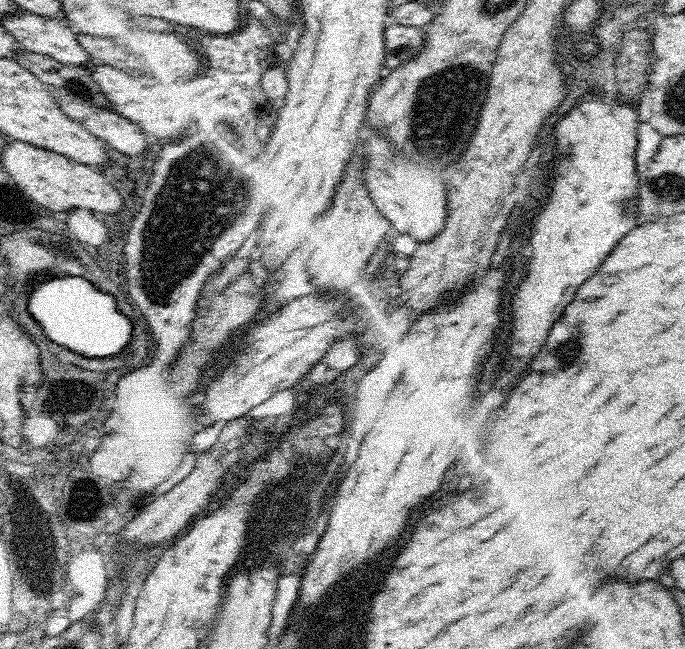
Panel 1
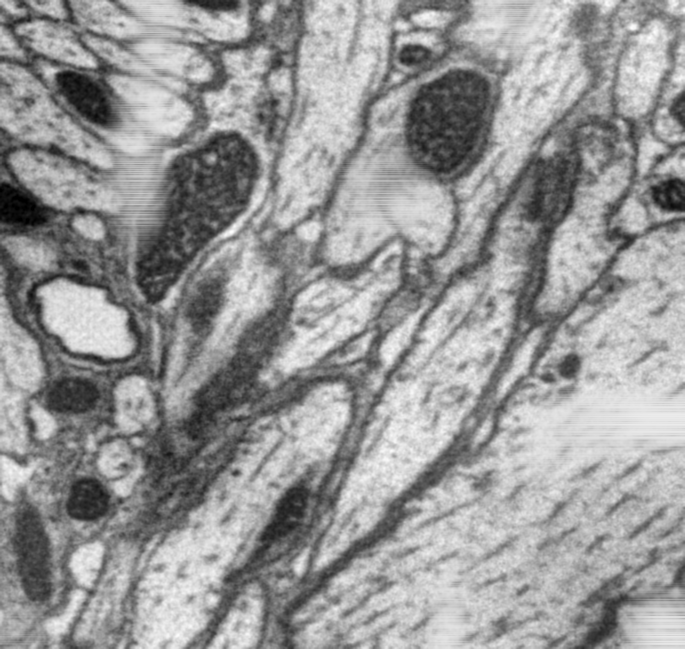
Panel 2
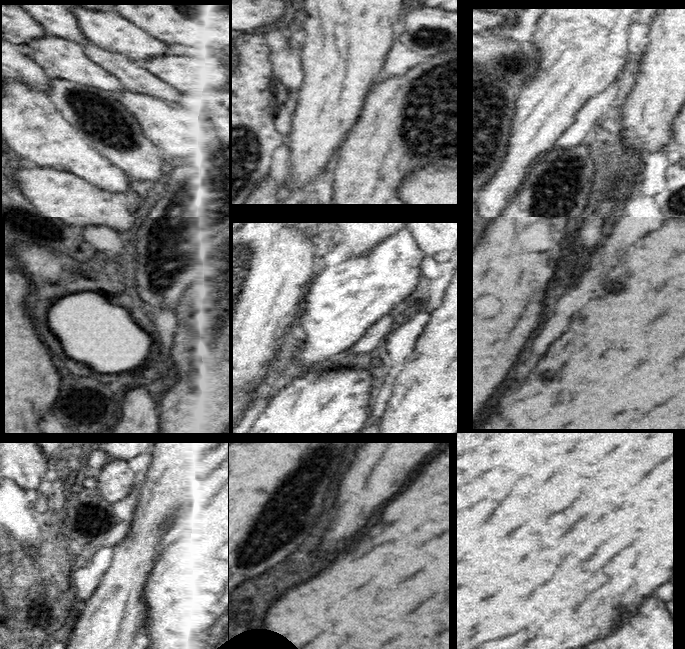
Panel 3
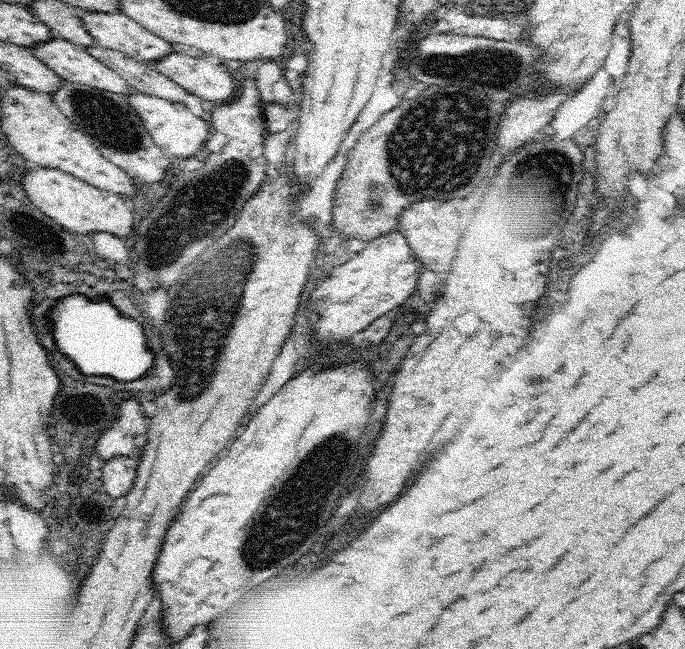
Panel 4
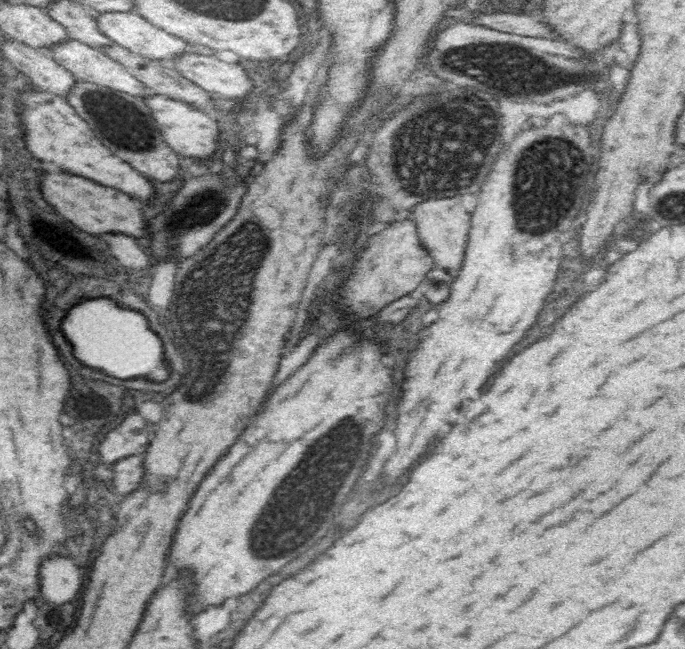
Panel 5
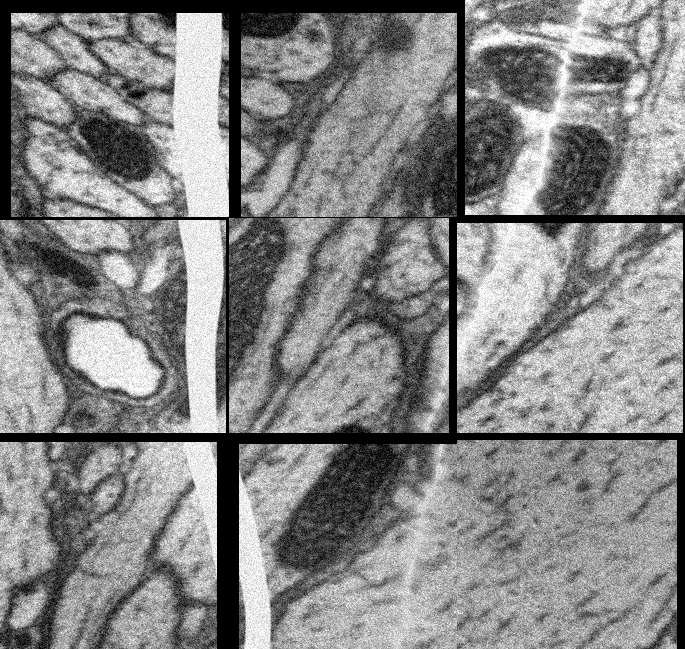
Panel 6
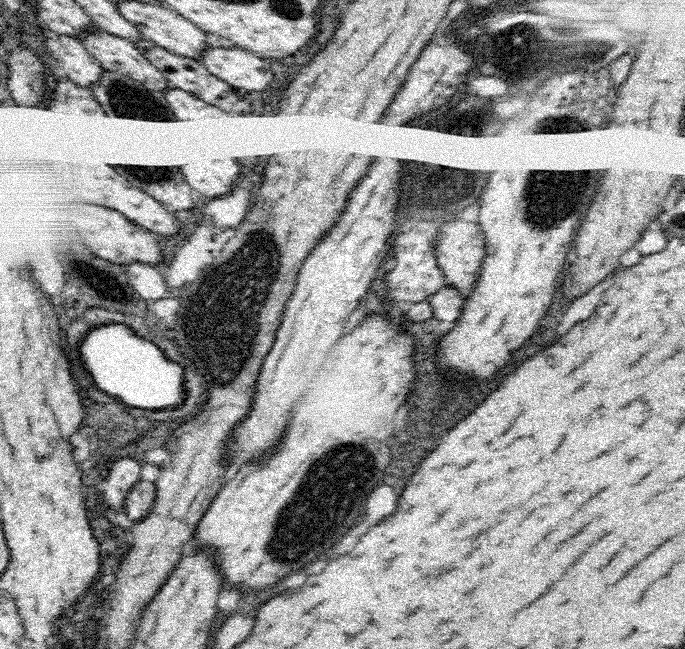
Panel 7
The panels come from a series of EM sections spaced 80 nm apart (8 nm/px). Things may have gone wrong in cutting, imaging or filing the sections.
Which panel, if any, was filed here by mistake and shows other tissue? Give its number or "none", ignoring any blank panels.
none

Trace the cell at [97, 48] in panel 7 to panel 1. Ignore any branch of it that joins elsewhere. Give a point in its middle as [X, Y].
[50, 38]

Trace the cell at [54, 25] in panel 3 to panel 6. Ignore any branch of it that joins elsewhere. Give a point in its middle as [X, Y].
[76, 51]

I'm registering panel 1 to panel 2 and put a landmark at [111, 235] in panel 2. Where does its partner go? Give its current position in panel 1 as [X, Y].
[115, 240]

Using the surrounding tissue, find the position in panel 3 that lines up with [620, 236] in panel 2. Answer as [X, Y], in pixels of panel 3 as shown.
[636, 225]

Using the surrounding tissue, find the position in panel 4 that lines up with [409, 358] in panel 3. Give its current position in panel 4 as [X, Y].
[401, 365]

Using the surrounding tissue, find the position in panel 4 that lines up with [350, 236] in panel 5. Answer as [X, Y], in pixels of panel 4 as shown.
[346, 242]

